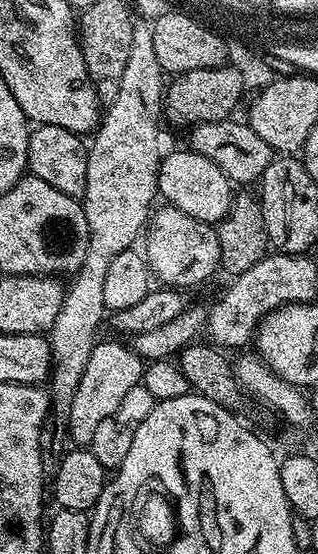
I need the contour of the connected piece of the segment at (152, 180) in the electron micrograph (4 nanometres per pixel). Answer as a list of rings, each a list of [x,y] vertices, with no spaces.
[[[135,22],[132,49],[128,53],[128,65],[124,65],[120,93],[116,93],[116,97],[105,108],[93,132],[94,140],[89,140],[88,143],[88,181],[84,193],[80,196],[84,217],[88,217],[88,257],[84,257],[84,265],[80,265],[78,272],[69,280],[66,296],[60,305],[60,313],[56,313],[56,321],[48,333],[52,358],[48,394],[55,416],[65,416],[69,412],[72,399],[76,397],[76,389],[80,385],[80,377],[84,377],[88,357],[99,338],[98,326],[107,318],[108,312],[104,305],[104,276],[108,274],[108,265],[112,265],[112,261],[116,261],[120,253],[131,250],[137,244],[134,243],[137,239],[139,242],[151,218],[152,208],[155,206],[154,199],[156,200],[158,195],[158,170],[164,154],[162,131],[158,128],[158,122],[163,122],[164,119],[164,72],[160,61],[156,61],[156,49],[152,49],[153,32],[154,28],[149,22]]]

